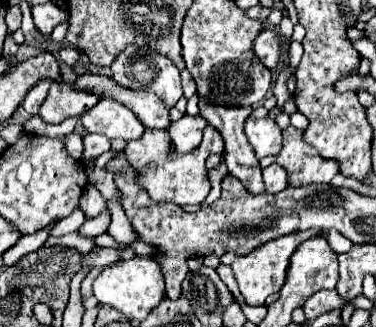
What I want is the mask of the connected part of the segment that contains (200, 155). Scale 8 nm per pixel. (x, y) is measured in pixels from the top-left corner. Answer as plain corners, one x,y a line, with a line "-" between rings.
206,126
202,144
188,154
176,154
172,150
172,140
166,130
146,130
140,140
132,140
126,144
126,160
136,170
136,184
142,186
154,202
174,202
178,206
200,204
210,192
208,170
204,166
210,154
220,154
224,142
220,142
220,134

